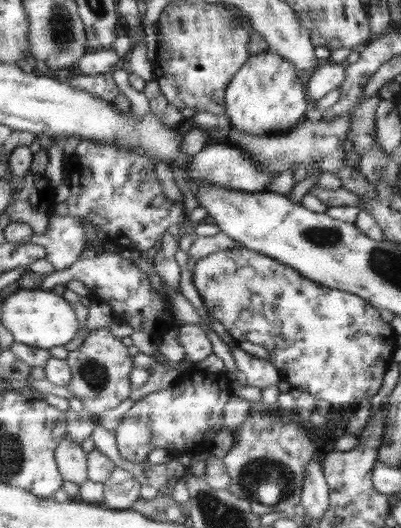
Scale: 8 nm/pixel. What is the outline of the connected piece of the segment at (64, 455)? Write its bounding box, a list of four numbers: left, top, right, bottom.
[55,435,87,485]

